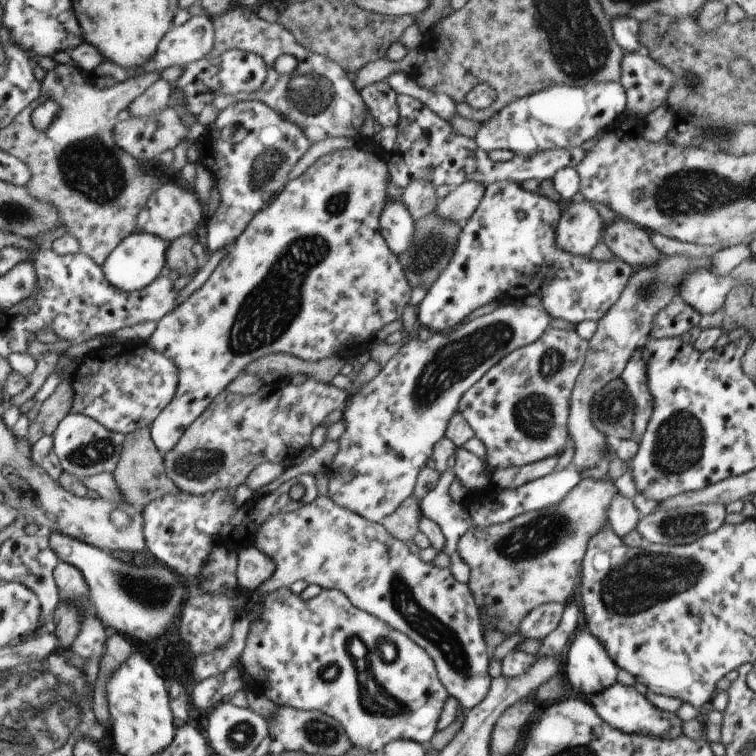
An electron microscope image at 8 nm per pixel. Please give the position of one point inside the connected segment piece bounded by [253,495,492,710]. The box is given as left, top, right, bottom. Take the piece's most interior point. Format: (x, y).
(322, 544)

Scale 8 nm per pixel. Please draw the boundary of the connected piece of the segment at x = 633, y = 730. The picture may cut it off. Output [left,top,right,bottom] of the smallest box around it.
[590,681,682,738]

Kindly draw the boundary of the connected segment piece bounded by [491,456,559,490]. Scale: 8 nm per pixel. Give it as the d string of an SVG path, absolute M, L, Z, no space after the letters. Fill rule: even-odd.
M559 456L544 458L540 462L527 464L521 467L499 468L492 472L491 480L500 490L510 490L510 488L520 488L532 480L548 476L558 464Z

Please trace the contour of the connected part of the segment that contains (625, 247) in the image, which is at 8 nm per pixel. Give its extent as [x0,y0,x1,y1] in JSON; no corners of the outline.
[602,217,663,269]

